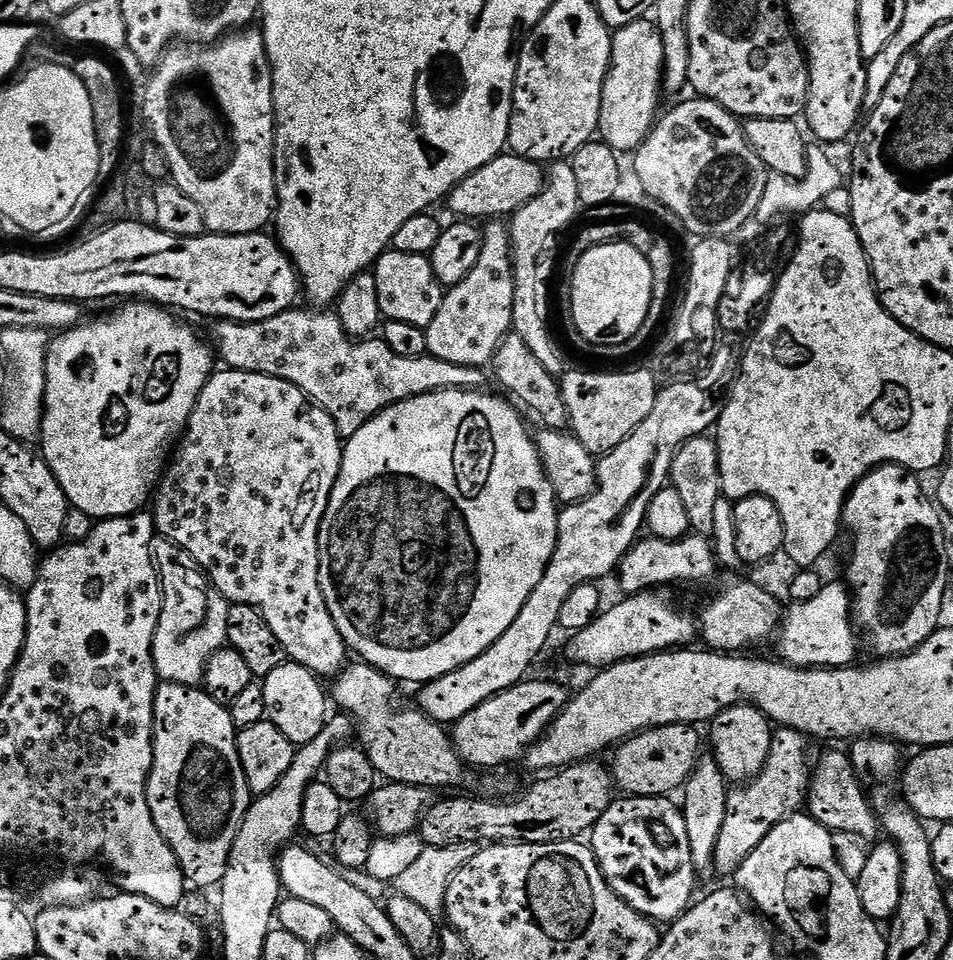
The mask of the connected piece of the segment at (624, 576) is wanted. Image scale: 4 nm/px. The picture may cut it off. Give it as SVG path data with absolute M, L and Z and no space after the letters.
M689 534L682 540L641 539L620 562L621 593L637 594L663 589L664 584L700 584L708 580L718 569L714 548L705 537Z

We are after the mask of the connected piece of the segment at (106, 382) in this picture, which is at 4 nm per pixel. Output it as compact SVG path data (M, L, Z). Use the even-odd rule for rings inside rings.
M128 302L125 308L120 308L117 312L112 312L109 314L105 320L96 320L93 324L87 324L87 322L81 322L76 325L74 328L68 329L66 332L59 333L49 343L48 345L48 357L46 358L46 398L44 399L44 418L42 420L42 434L40 435L38 441L39 451L42 453L44 457L44 461L48 463L50 466L50 470L54 474L54 478L58 478L58 482L62 486L62 490L66 494L66 498L68 499L69 505L71 507L77 508L78 510L82 510L86 514L90 514L93 518L93 521L99 522L101 520L109 520L110 518L114 518L115 516L132 516L135 512L141 511L145 507L144 504L153 499L154 493L166 471L166 465L169 463L170 457L173 455L174 449L177 447L178 441L183 437L184 429L188 426L188 419L190 418L190 414L194 410L194 406L198 402L198 398L202 394L202 390L206 386L206 382L212 376L214 371L214 365L212 365L212 356L214 360L214 352L211 347L208 348L204 345L204 340L199 336L198 333L195 332L194 329L191 328L188 324L183 324L182 321L179 320L181 317L179 315L173 314L169 309L159 305L153 304L151 302Z

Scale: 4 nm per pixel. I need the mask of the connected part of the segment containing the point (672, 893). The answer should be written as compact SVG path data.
M629 796L613 799L612 805L606 810L606 814L602 814L602 818L598 818L598 822L593 826L590 833L590 847L592 853L596 856L598 866L602 870L602 874L606 878L606 882L614 890L614 894L618 894L618 898L622 898L634 910L638 910L638 914L642 914L646 919L653 922L661 922L660 920L668 920L667 922L675 922L692 907L696 892L696 879L698 873L694 862L690 858L690 837L686 835L686 818L684 817L681 805L672 801L668 796Z

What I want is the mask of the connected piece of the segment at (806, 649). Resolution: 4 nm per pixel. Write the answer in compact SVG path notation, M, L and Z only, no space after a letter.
M826 582L810 602L793 603L778 629L779 659L794 668L847 668L857 663L862 640L852 614L852 593L847 583Z

